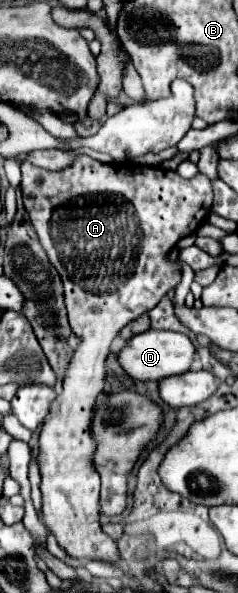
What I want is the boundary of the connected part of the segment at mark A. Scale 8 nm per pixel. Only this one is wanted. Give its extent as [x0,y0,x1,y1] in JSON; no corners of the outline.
[21,156,213,564]

